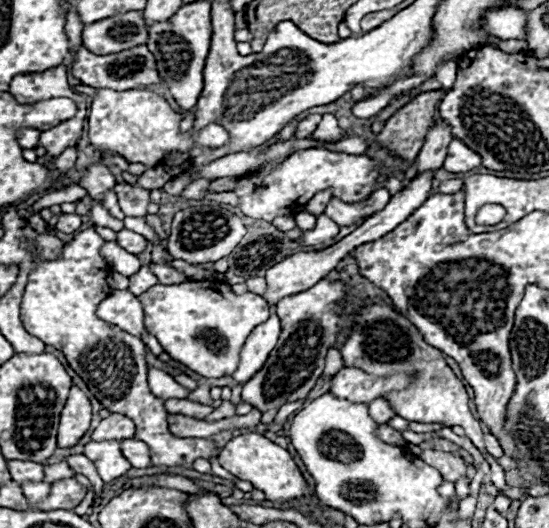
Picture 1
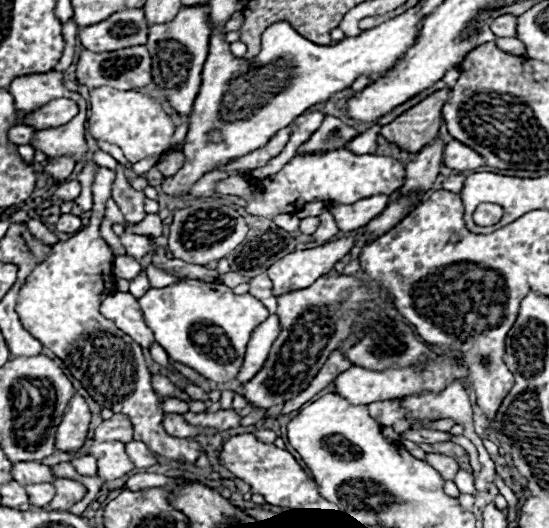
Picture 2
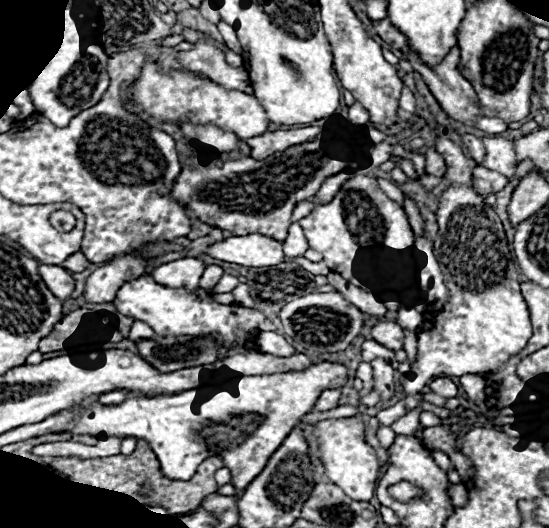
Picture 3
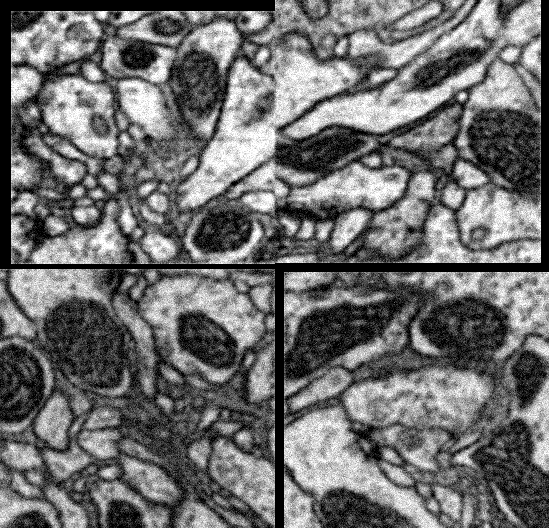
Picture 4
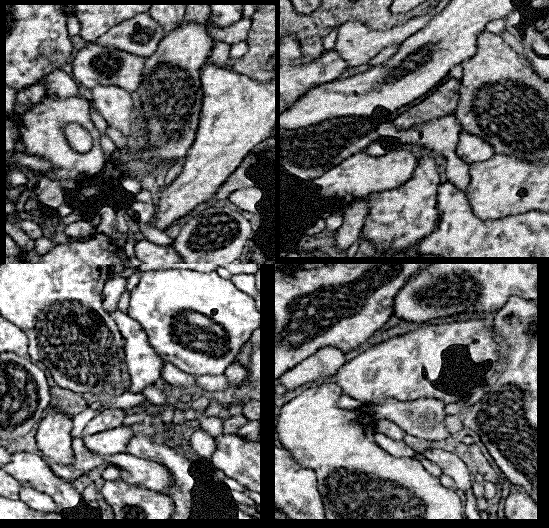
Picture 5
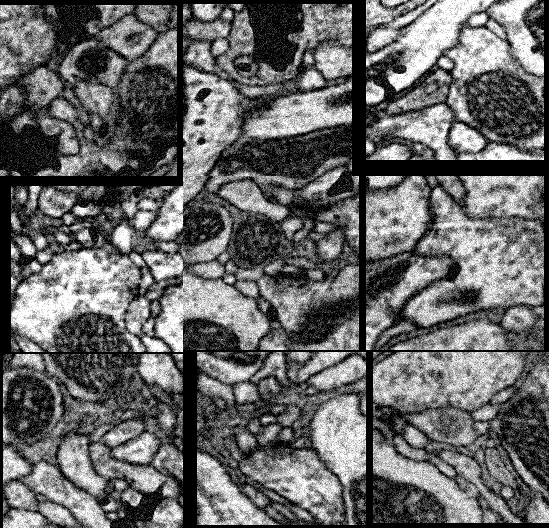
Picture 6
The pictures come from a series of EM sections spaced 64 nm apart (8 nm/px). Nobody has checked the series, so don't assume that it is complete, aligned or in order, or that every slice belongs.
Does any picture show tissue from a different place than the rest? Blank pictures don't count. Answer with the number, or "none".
none

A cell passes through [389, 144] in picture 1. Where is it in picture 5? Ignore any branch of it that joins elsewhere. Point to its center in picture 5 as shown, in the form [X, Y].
[445, 101]

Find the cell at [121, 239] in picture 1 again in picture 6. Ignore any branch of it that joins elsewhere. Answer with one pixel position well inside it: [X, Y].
[165, 267]

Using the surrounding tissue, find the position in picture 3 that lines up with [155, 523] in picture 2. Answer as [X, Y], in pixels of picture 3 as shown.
[492, 80]

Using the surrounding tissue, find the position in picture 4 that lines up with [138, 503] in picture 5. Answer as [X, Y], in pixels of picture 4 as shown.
[128, 503]

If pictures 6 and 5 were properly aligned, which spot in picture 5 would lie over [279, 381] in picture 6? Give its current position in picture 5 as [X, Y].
[251, 375]

